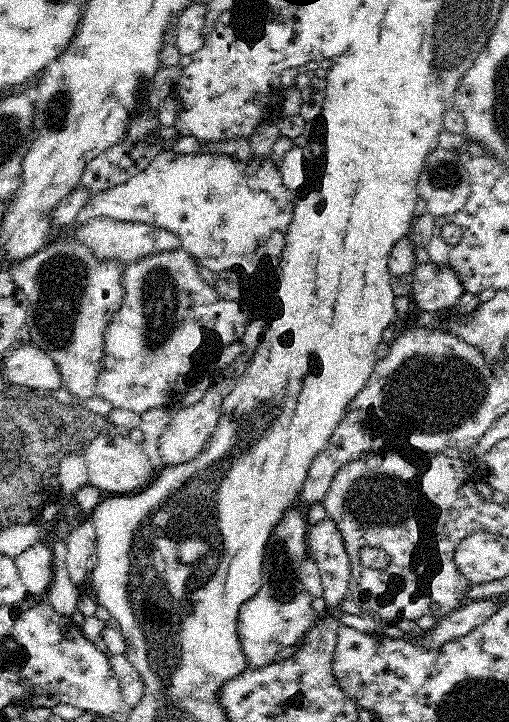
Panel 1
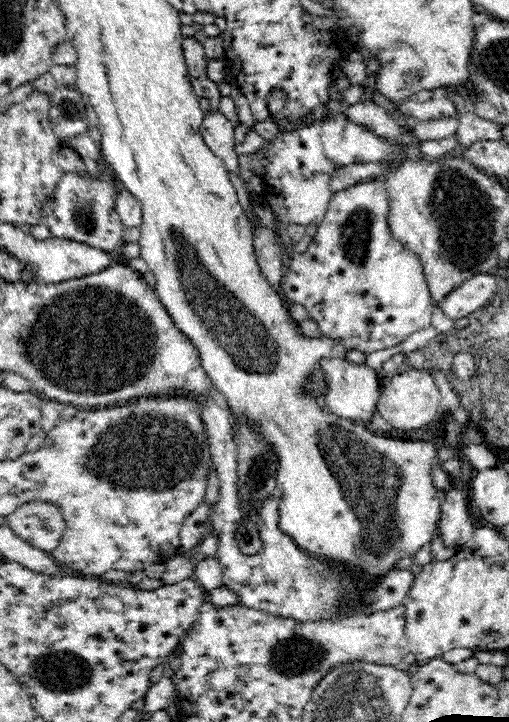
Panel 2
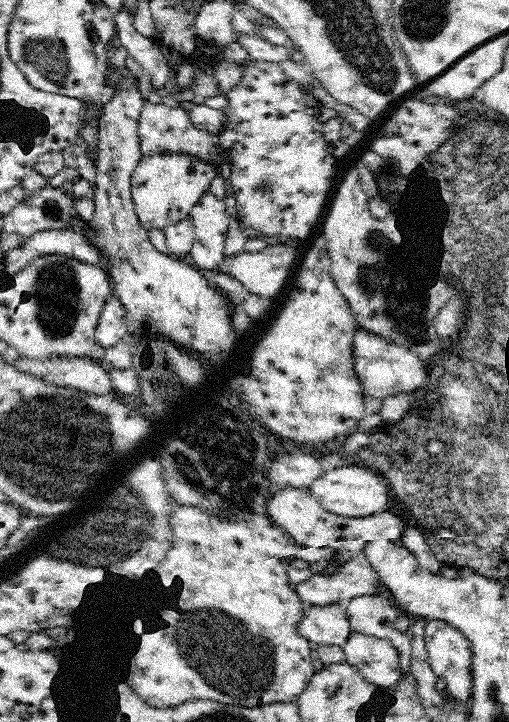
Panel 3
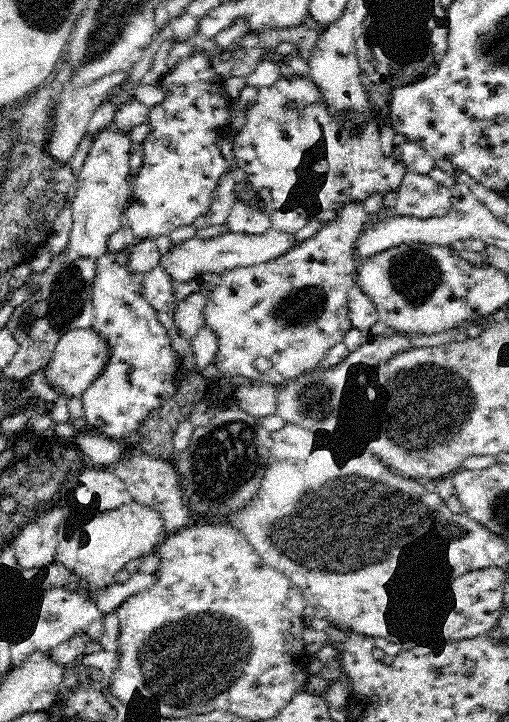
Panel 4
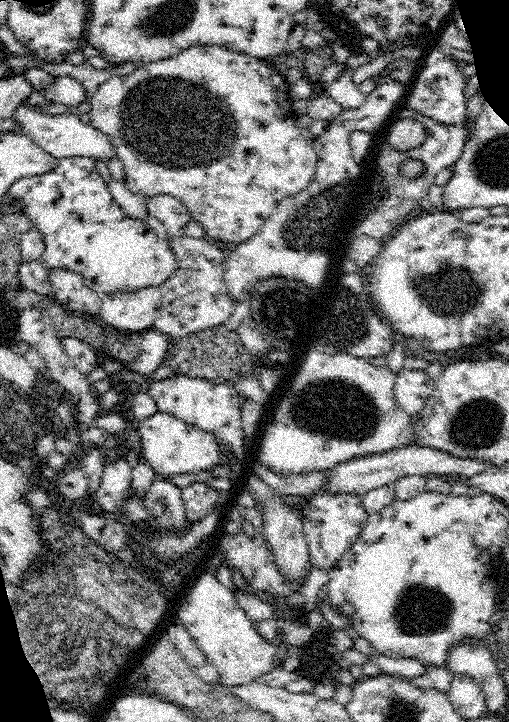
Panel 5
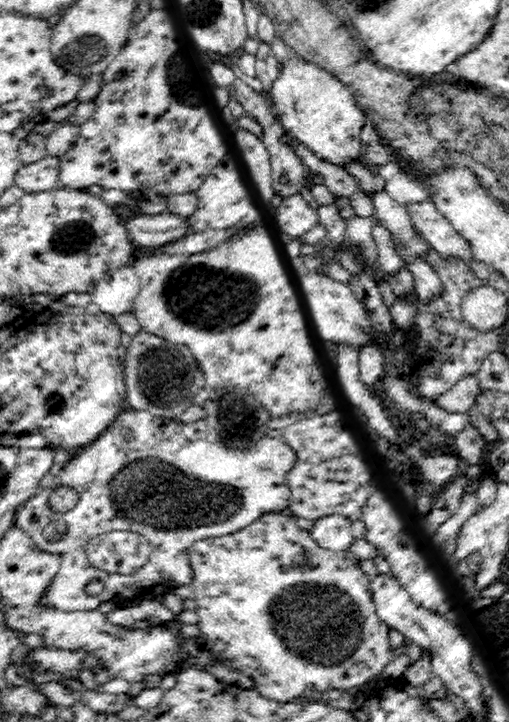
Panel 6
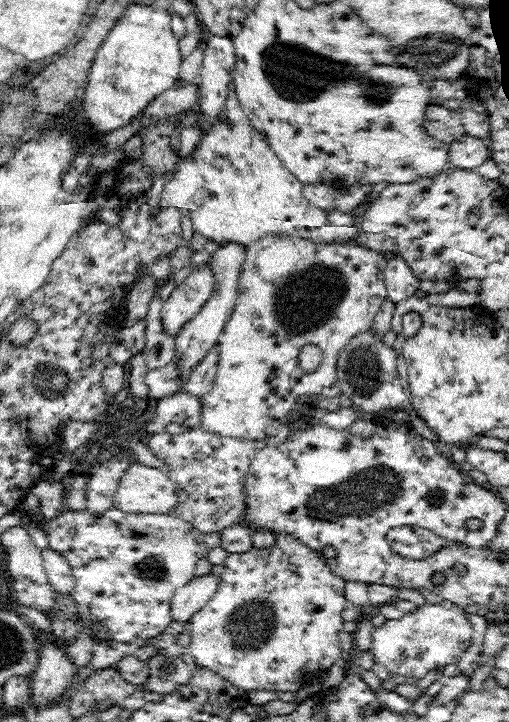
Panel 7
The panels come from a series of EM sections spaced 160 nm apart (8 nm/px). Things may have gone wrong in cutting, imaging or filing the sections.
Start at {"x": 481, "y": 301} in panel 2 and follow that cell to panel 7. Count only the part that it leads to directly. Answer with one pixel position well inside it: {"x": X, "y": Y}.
{"x": 187, "y": 298}

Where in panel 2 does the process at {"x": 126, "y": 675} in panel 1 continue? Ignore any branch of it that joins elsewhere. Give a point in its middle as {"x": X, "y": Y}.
{"x": 250, "y": 674}

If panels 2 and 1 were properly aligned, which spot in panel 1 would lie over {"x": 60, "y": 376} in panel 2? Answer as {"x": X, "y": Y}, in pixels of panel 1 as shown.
{"x": 469, "y": 424}

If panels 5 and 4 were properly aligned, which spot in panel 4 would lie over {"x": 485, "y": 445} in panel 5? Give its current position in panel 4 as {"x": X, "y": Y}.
{"x": 414, "y": 249}

